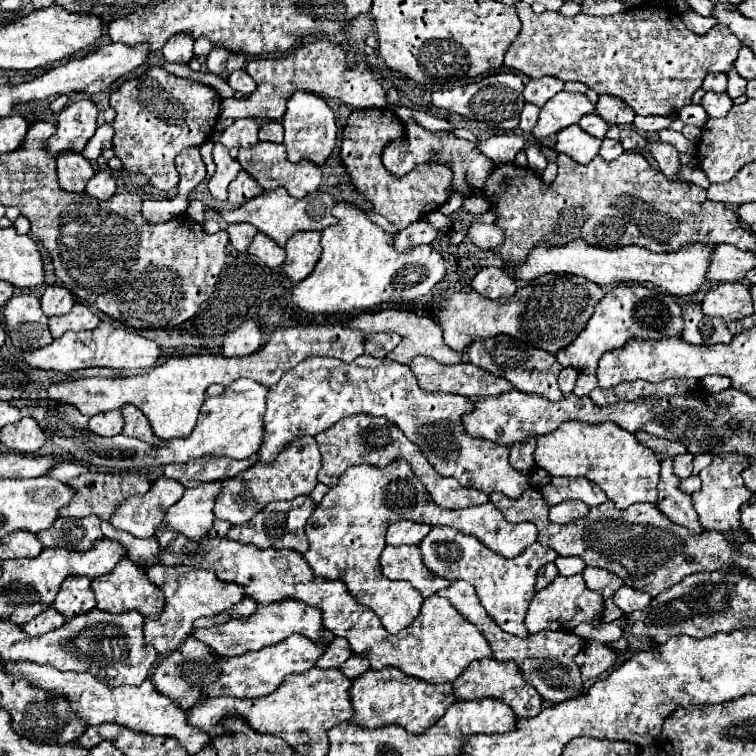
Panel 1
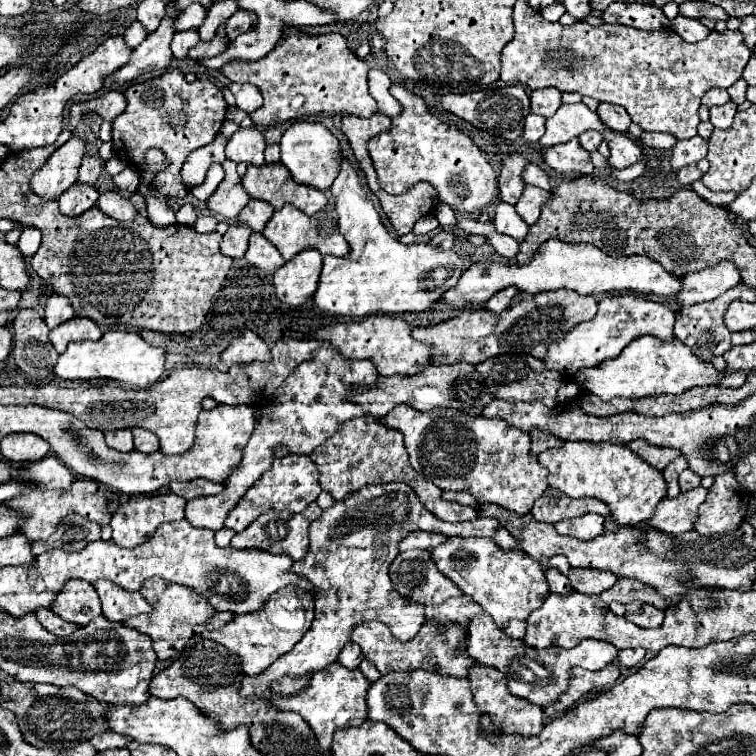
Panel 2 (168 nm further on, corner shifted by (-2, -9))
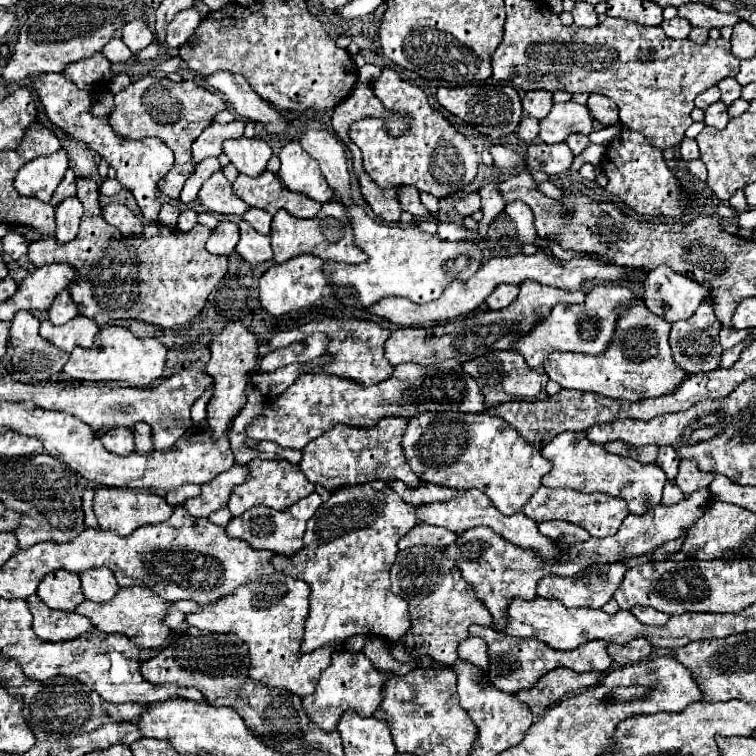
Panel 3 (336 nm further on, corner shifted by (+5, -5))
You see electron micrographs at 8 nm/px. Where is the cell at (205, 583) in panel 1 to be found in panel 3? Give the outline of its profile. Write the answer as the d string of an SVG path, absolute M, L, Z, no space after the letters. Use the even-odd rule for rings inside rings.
M128 587L128 589L120 589L118 595L108 603L84 601L78 605L76 613L88 617L92 625L104 633L122 633L128 639L132 639L140 649L154 649L154 647L162 647L172 633L170 627L164 623L168 609L170 609L170 601L162 599L160 595L154 595L154 591L150 591L148 587Z

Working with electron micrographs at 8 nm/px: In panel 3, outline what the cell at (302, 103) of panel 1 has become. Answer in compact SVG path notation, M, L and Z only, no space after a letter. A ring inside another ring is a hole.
M290 139L278 153L280 157L280 171L278 177L290 191L304 193L320 203L326 203L334 197L332 189L326 183L326 177L322 175L318 161L310 159L306 155L304 147L298 143L298 139Z

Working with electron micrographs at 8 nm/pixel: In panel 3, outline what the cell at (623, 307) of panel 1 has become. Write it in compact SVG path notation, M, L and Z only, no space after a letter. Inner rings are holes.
M598 285L586 295L586 301L582 305L562 305L562 303L556 305L550 317L538 323L530 331L530 335L526 335L526 339L520 339L516 343L514 349L524 355L530 367L540 367L554 351L572 351L572 353L588 353L588 355L604 353L616 331L616 309L634 307L638 301L640 299L628 287Z

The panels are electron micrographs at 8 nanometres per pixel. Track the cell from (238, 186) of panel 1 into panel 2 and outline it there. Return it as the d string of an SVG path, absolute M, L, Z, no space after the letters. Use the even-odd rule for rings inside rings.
M251 199L249 201L249 205L245 207L245 211L241 211L241 215L239 215L239 221L243 221L243 223L247 223L253 231L263 231L265 229L265 225L269 223L269 219L273 217L273 207L269 205L269 203L261 203L261 201L257 201L257 199Z

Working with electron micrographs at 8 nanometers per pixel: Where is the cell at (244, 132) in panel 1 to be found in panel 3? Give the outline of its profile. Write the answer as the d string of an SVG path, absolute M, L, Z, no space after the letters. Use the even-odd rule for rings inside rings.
M238 137L238 139L226 139L224 153L228 155L230 163L240 173L254 177L254 175L260 175L266 169L266 163L272 155L272 149L262 139Z

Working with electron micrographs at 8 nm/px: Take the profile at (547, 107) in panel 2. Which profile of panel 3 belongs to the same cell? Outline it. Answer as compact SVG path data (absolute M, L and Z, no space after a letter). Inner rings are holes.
M528 91L522 99L522 107L524 107L526 115L534 115L536 119L544 119L552 109L552 93Z

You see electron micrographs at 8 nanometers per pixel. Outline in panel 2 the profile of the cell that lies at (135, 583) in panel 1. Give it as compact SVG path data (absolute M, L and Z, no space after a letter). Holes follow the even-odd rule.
M99 579L93 583L101 605L103 605L103 615L109 621L125 621L129 615L139 615L139 613L149 613L151 607L141 599L139 593L129 593L123 591L119 585Z

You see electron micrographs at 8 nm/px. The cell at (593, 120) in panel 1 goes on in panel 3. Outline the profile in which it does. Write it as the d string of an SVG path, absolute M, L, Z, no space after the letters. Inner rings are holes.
M574 133L574 135L570 135L570 137L566 139L566 143L568 143L568 147L572 149L574 155L580 155L580 153L590 145L590 139L588 139L586 135L578 135L578 133Z

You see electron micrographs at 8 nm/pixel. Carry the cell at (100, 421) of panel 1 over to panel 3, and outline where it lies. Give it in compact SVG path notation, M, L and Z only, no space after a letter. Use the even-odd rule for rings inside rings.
M118 427L118 429L108 429L106 435L100 437L102 445L112 451L112 453L118 453L118 455L128 455L134 451L134 439L132 439L132 429L124 429L124 427Z

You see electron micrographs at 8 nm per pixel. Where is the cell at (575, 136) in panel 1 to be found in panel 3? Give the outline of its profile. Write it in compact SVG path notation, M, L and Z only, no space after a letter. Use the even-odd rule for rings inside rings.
M532 143L532 145L528 145L526 163L534 171L542 171L548 175L564 173L572 167L572 161L574 161L574 155L566 143L554 143L554 145Z

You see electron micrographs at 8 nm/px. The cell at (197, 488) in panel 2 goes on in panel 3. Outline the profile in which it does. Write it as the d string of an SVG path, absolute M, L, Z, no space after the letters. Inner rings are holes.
M182 485L182 487L174 489L174 491L168 491L166 493L166 501L176 507L176 505L182 505L186 499L198 497L198 495L200 495L200 487L198 485Z

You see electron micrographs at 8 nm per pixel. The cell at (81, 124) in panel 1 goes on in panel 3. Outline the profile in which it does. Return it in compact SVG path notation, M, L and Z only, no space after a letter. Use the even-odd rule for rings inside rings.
M58 149L52 155L26 163L14 179L16 191L24 197L36 197L48 203L68 169L68 161L68 153L64 149Z

